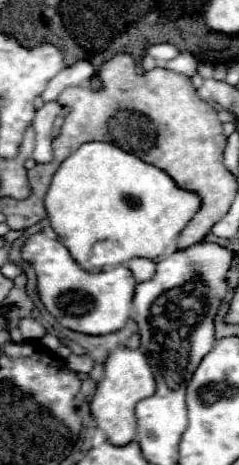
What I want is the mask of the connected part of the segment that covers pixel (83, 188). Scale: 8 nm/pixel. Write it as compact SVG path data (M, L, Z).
M92 141L84 143L60 165L46 193L44 207L50 227L58 235L58 241L70 251L72 259L82 269L94 271L106 265L124 265L134 257L144 257L154 263L166 259L174 249L174 241L180 235L180 229L184 229L184 225L188 225L188 221L194 217L196 209L200 209L200 199L194 193L180 189L154 165L132 157L132 153L124 153L112 143Z

